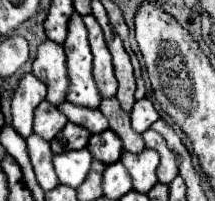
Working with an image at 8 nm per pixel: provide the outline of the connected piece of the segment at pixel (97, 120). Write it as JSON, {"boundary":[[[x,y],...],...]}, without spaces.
{"boundary":[[[65,101],[65,103],[59,105],[59,111],[61,111],[71,123],[77,123],[77,125],[89,129],[91,133],[103,133],[105,129],[109,129],[109,123],[107,123],[105,115],[101,115],[99,109],[87,109],[87,107],[73,105],[73,103]]]}

